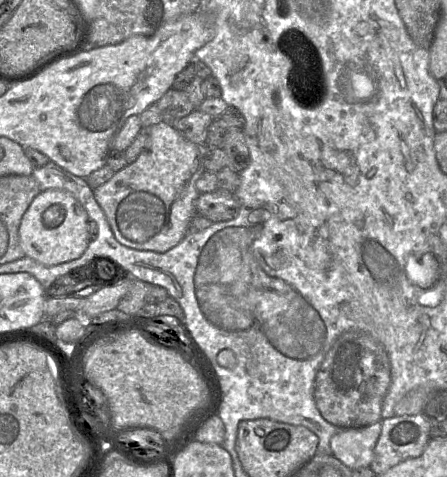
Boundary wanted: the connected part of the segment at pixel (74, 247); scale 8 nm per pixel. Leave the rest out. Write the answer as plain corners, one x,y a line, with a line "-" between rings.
64,190
41,191
24,213
18,228
25,256
45,266
79,258
88,246
88,215
80,202

